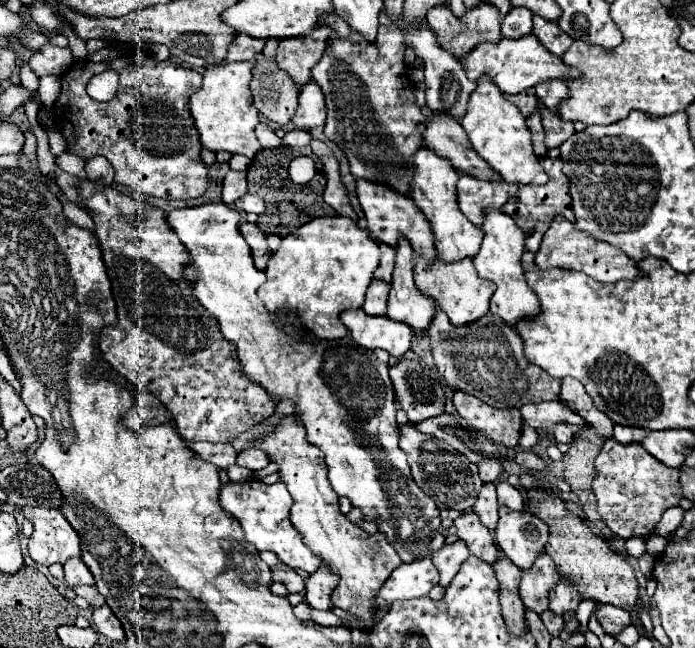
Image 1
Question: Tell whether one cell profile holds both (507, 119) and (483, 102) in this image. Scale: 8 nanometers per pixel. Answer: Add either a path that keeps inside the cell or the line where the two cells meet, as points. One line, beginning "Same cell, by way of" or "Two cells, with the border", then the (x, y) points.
Same cell, by way of (496, 113)

